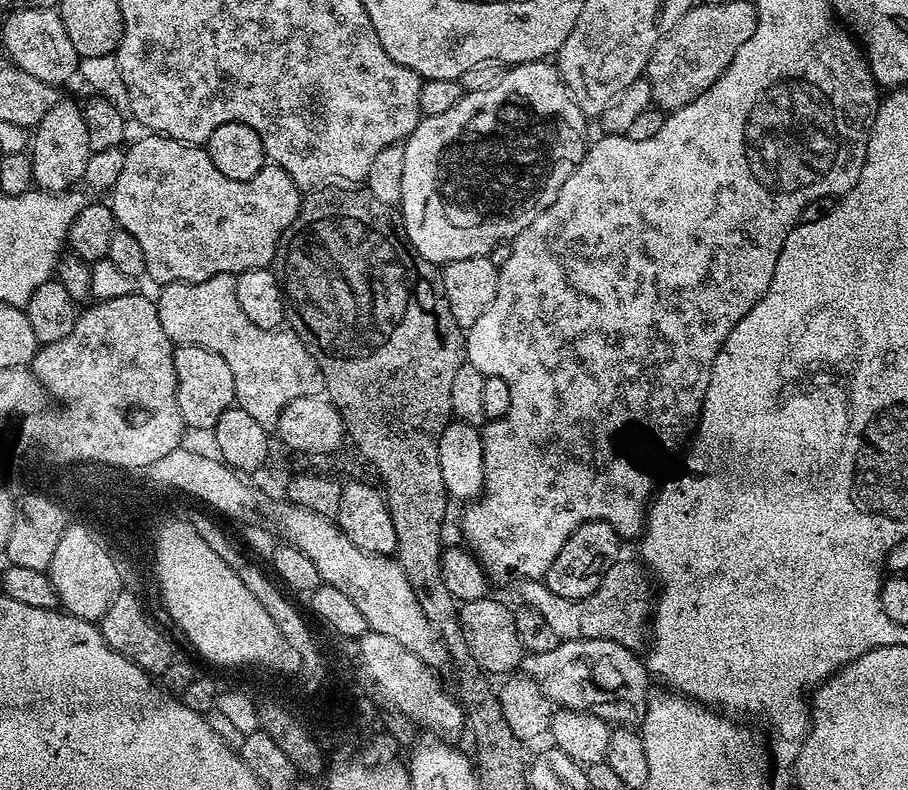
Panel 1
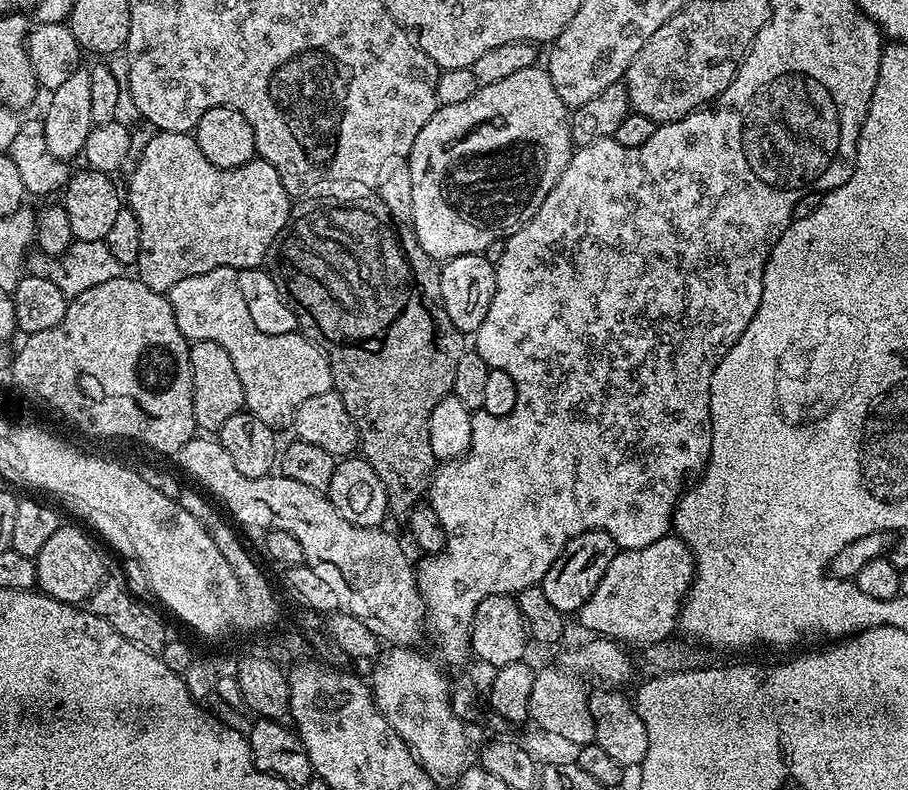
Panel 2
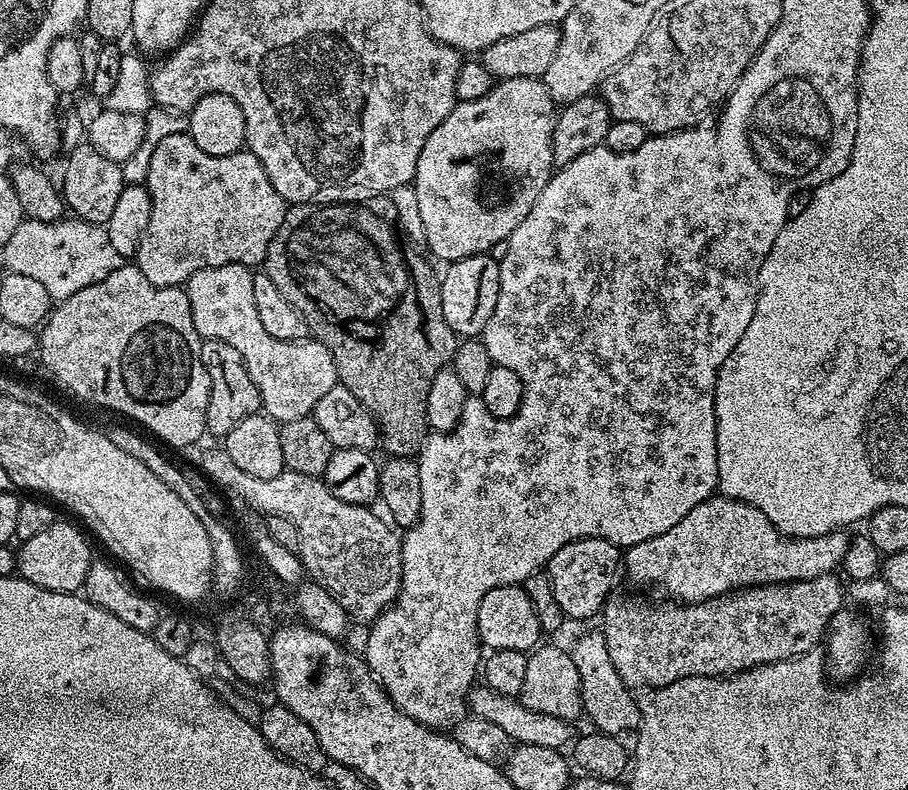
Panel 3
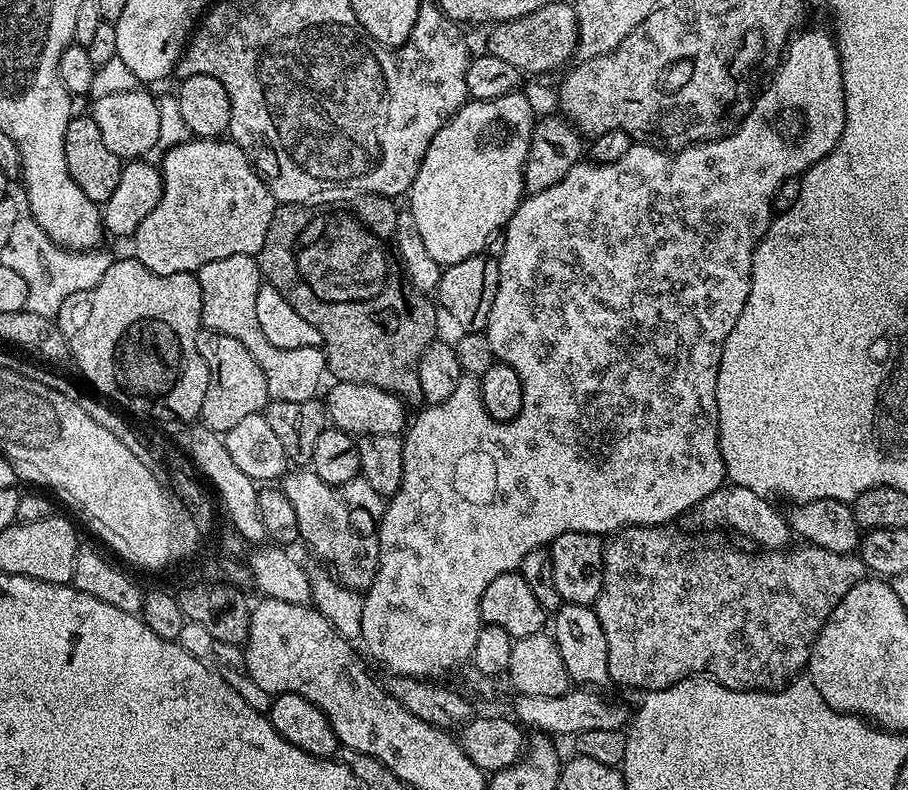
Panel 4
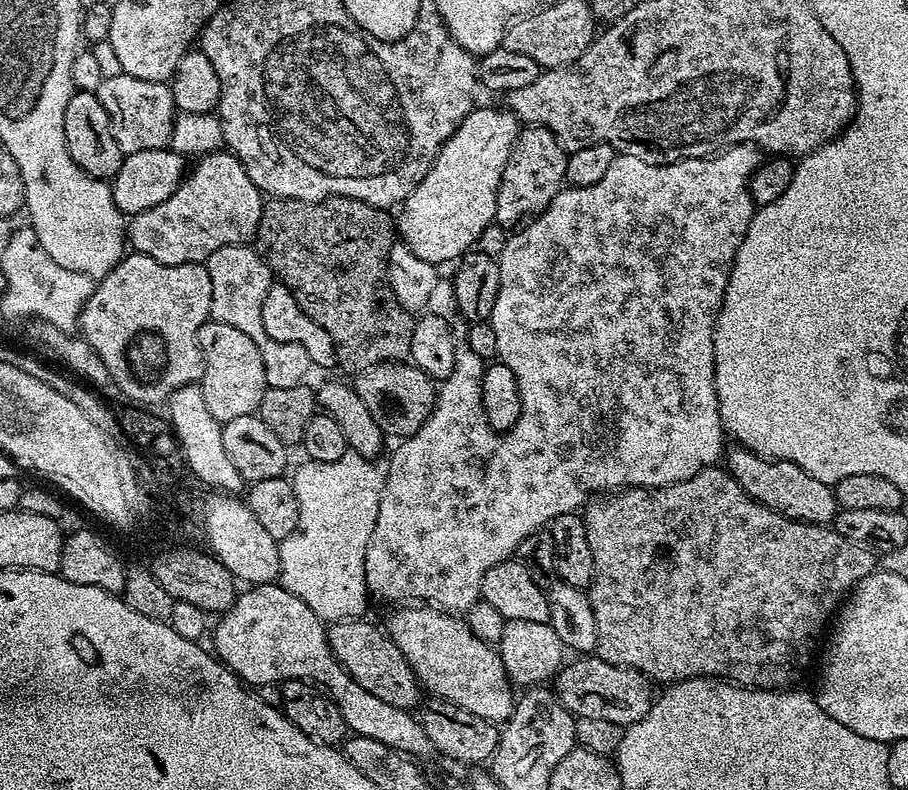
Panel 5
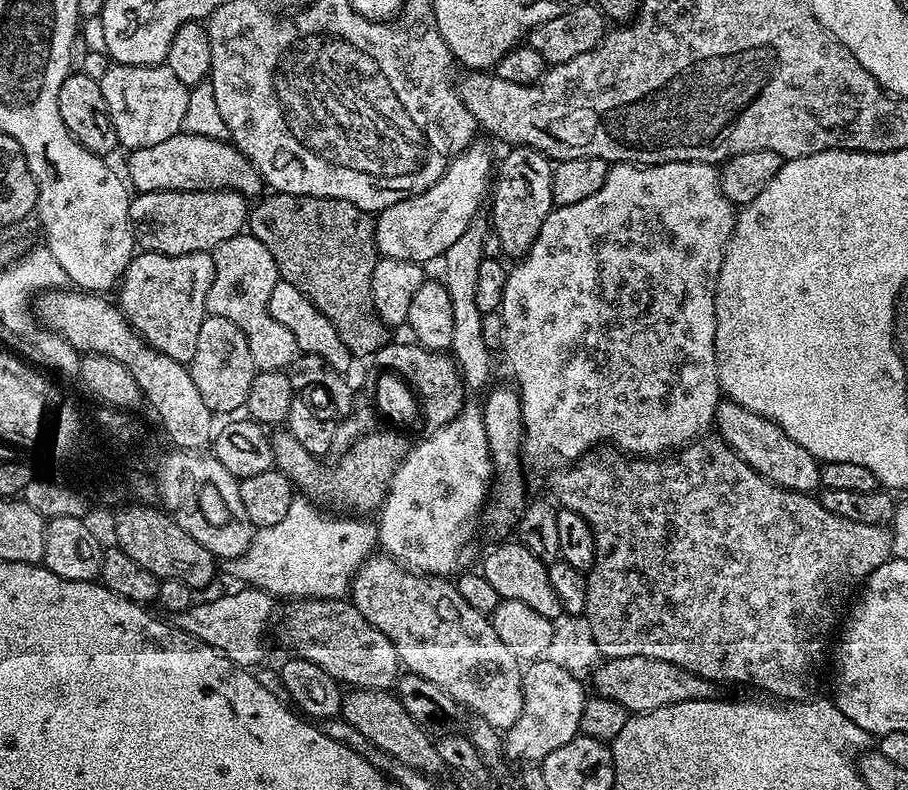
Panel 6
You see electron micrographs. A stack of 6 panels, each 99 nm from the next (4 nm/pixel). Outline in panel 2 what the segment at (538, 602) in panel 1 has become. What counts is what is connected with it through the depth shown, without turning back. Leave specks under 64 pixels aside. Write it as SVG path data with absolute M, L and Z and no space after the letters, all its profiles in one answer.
M675 534L658 538L658 542L650 542L650 546L617 551L614 562L610 562L610 566L606 566L606 574L602 574L602 582L598 582L594 594L590 594L590 598L580 607L578 619L581 626L592 632L588 634L615 640L624 646L655 646L665 643L671 637L668 635L677 631L680 606L694 583L696 566L692 563L692 554L683 540Z

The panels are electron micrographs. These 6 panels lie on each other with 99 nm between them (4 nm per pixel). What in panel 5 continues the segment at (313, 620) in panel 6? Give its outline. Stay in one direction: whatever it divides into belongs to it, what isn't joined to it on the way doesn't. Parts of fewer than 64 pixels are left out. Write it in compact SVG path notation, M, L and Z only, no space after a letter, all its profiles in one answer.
M364 618L338 620L328 628L330 650L336 655L336 661L352 675L358 686L362 686L362 690L374 694L374 698L382 698L386 706L415 709L422 693L420 679L387 631L383 627L375 628L366 621Z

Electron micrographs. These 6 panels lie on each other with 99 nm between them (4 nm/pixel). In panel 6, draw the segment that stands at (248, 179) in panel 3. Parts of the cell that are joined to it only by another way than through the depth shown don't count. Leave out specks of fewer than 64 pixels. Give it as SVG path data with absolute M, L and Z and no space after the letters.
M142 192L129 199L130 222L137 245L158 254L211 252L226 238L245 231L250 204L238 192Z

